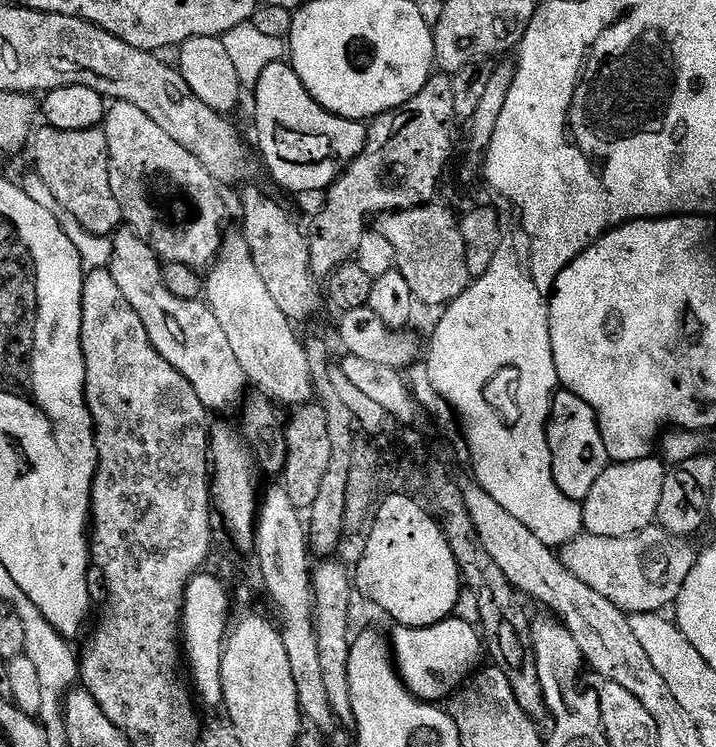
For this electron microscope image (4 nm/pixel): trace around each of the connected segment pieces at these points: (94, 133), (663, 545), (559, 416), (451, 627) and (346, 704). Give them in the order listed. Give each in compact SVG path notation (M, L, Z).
M40 126L32 133L30 153L34 170L41 176L50 193L61 204L62 209L77 218L78 222L96 236L111 237L124 224L124 210L118 198L114 198L114 190L110 190L110 162L108 161L108 143L103 127L90 130L54 130Z
M653 526L638 534L630 534L622 538L602 538L584 532L559 549L558 555L562 566L566 566L566 570L570 570L574 578L582 578L582 582L586 582L590 590L602 594L602 598L614 602L614 606L618 606L623 612L629 614L634 612L663 613L675 605L690 570L696 564L697 549L692 549L688 544L691 543L681 542L664 528Z
M557 391L552 398L552 409L546 421L546 443L550 446L550 462L558 490L562 490L566 498L582 502L610 463L606 442L602 442L596 411L586 406L586 402L582 402L582 398L573 392Z
M449 618L428 628L400 626L395 630L390 636L390 647L396 671L417 700L447 701L481 667L482 636L477 625Z
M324 558L312 569L312 594L314 597L314 621L316 623L316 637L318 638L318 659L322 665L322 683L326 685L326 694L330 697L330 710L334 710L337 725L345 724L348 730L355 729L354 706L350 702L350 650L352 640L348 636L348 595L353 595L354 580L339 564L339 559Z

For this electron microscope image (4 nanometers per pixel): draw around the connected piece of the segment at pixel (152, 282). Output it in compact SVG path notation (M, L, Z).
M124 226L111 237L112 241L112 260L110 271L114 282L118 282L118 290L126 297L126 302L134 306L138 318L142 318L142 326L146 326L146 334L150 334L150 342L190 386L194 386L194 394L202 398L202 406L206 406L209 413L228 412L231 408L239 409L245 399L244 388L246 389L246 377L242 366L238 366L238 358L234 358L234 349L226 339L226 334L222 331L222 325L218 318L208 309L207 303L200 300L183 300L170 294L166 290L164 281L164 269L162 261L157 256L156 251L144 241L141 236L136 235L131 228Z

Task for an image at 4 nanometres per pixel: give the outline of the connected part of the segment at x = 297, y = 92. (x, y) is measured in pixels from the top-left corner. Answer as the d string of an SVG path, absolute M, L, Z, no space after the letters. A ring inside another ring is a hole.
M281 62L279 64L266 66L266 70L262 70L262 78L258 78L254 95L256 95L256 140L260 143L260 156L264 159L264 164L268 167L268 172L272 175L272 180L278 187L285 188L288 192L308 192L312 188L312 176L320 176L320 180L324 183L324 186L331 185L336 177L342 175L345 168L352 165L354 158L358 158L358 154L362 154L362 146L366 146L366 138L368 137L367 127L359 120L347 120L344 116L335 116L332 112L327 112L327 110L308 93L304 83L298 78L296 71L292 69L291 63Z

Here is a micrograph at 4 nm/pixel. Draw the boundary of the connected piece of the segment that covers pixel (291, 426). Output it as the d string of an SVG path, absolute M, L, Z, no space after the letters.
M319 402L293 407L291 412L292 417L289 420L287 417L284 428L282 486L296 508L307 510L314 506L314 497L318 495L318 489L322 486L322 477L330 467L330 433L326 423L326 410Z

